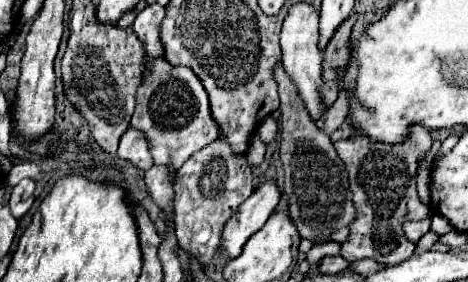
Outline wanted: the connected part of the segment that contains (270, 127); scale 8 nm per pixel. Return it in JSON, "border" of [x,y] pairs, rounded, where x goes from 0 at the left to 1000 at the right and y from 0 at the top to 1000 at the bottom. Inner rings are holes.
{"border":[[[573,411],[573,426],[564,426],[564,440],[556,440],[551,468],[556,468],[556,496],[573,518],[577,504],[585,504],[585,489],[594,475],[594,440],[585,433],[581,411]]]}

